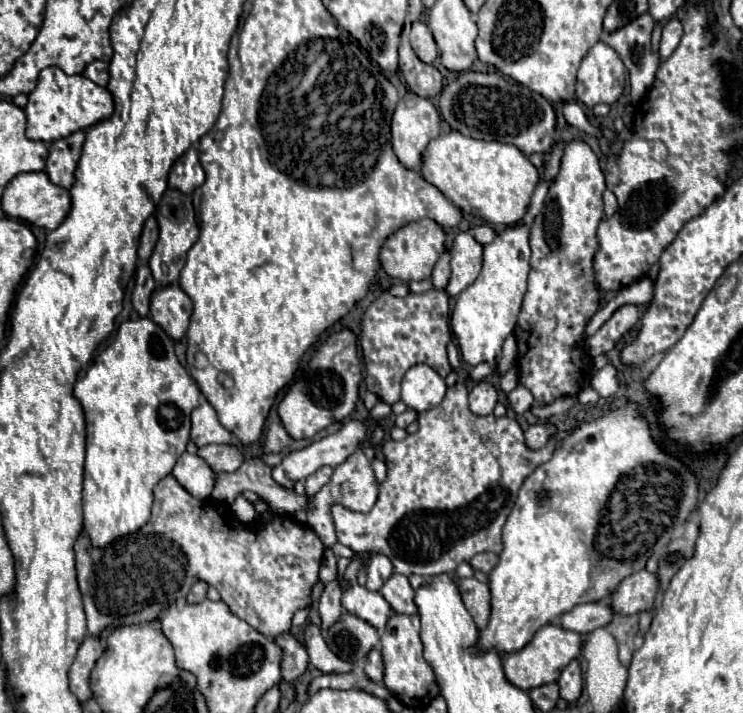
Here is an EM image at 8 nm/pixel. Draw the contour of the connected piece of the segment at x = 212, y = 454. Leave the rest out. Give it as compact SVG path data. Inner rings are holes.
M205 445L197 451L215 473L235 471L247 459L237 445Z

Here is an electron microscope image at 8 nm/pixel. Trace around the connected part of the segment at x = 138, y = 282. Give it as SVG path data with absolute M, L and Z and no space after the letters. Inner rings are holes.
M139 265L137 267L137 277L135 277L135 289L133 289L133 309L141 315L141 317L149 317L149 301L151 295L155 291L155 281L151 277L151 271L147 265Z

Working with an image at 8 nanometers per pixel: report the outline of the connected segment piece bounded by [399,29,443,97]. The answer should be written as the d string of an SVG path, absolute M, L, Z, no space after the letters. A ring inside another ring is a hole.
M407 29L403 31L401 37L401 47L399 47L399 67L403 73L403 79L407 87L417 93L419 97L437 97L443 87L443 77L441 73L433 67L423 63L415 51L409 45Z

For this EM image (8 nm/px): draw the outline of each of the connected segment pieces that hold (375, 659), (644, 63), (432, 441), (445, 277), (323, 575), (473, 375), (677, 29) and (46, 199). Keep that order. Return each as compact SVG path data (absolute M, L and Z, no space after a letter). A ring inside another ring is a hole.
M375 647L375 649L367 655L365 675L367 675L373 683L381 683L381 681L383 681L383 661L381 661L381 651L379 651L379 647Z
M643 13L641 17L637 17L635 21L631 21L629 25L625 25L623 29L611 33L605 43L611 45L621 61L625 63L625 69L629 73L629 87L631 87L631 103L637 105L645 95L647 91L651 89L653 85L653 79L655 79L655 73L659 69L659 53L653 53L653 47L651 47L651 33L653 33L653 19L649 13Z
M459 381L447 389L445 399L419 415L419 431L407 435L403 441L387 439L381 445L381 453L387 465L387 477L381 483L379 499L369 513L353 513L343 505L331 505L331 517L337 531L337 541L355 553L383 553L401 575L423 575L433 577L439 573L455 571L463 561L469 561L473 569L489 573L503 549L501 529L513 509L519 487L539 465L547 463L553 455L555 439L543 449L527 449L523 441L523 429L515 419L509 417L479 417L467 407L467 387Z
M445 249L443 255L439 257L435 269L433 269L431 281L433 281L433 285L435 285L437 289L443 289L443 287L447 285L447 281L449 281L449 259L451 259L451 255L449 255L449 251Z
M331 549L325 551L325 557L323 557L323 565L321 565L321 573L319 573L319 579L321 583L329 583L337 577L337 557L333 555Z
M481 363L481 365L477 365L477 367L471 369L469 379L471 379L471 381L483 381L483 379L487 379L487 377L493 375L493 373L495 373L495 367L491 367L491 365L487 365L487 363Z
M671 19L669 23L663 25L663 37L661 37L661 47L659 47L661 59L667 59L675 51L675 47L681 41L681 35L683 35L683 27L677 19Z
M45 171L21 173L5 187L1 205L3 205L5 215L21 219L21 221L27 221L31 225L37 225L37 227L43 227L43 229L51 231L51 229L57 229L63 223L63 219L67 217L69 207L71 207L71 197L69 197L67 189L51 183Z

